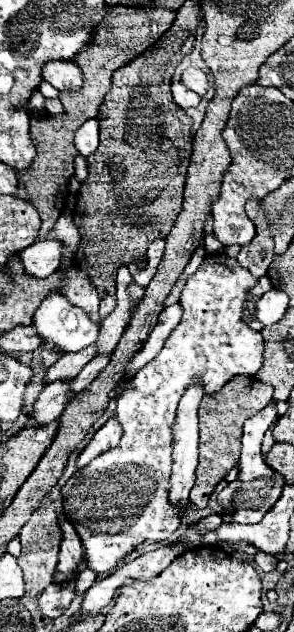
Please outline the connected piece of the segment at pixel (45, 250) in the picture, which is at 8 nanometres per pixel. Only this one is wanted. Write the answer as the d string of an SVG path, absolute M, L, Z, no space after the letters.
M39 240L19 252L23 272L35 278L47 278L61 266L61 248L57 240Z

